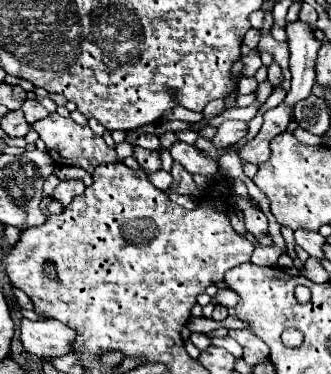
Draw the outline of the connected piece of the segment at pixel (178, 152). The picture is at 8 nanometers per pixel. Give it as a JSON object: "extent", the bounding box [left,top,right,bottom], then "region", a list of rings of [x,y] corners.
{"extent":[169,142,219,176],"region":[[[175,142],[173,148],[169,150],[173,160],[179,162],[187,172],[191,174],[201,174],[201,176],[213,176],[219,166],[213,158],[205,156],[201,150],[197,150],[195,146],[191,144],[185,144],[185,142]]]}

